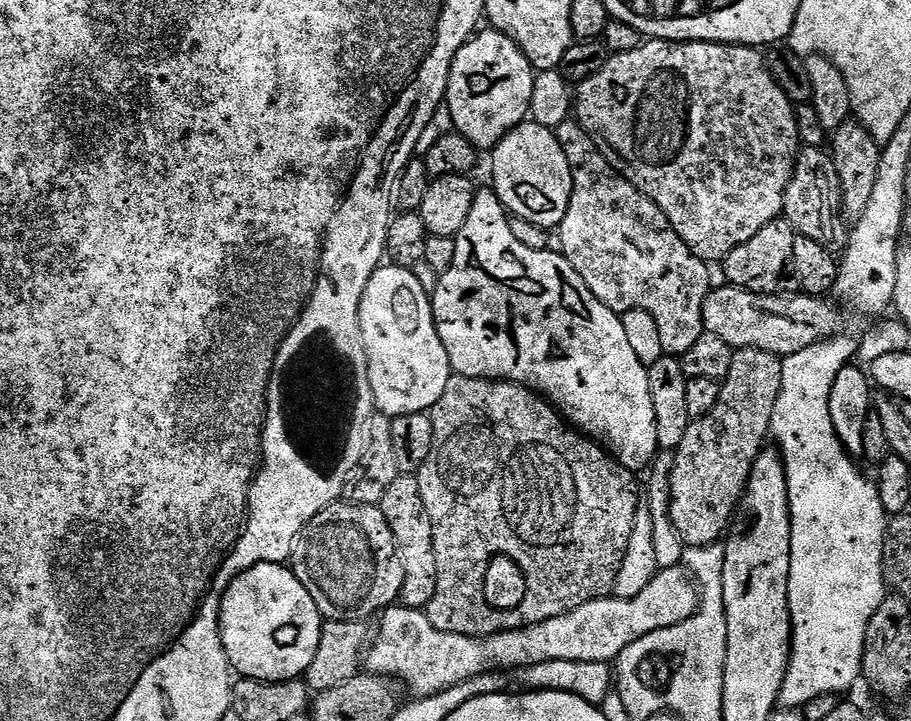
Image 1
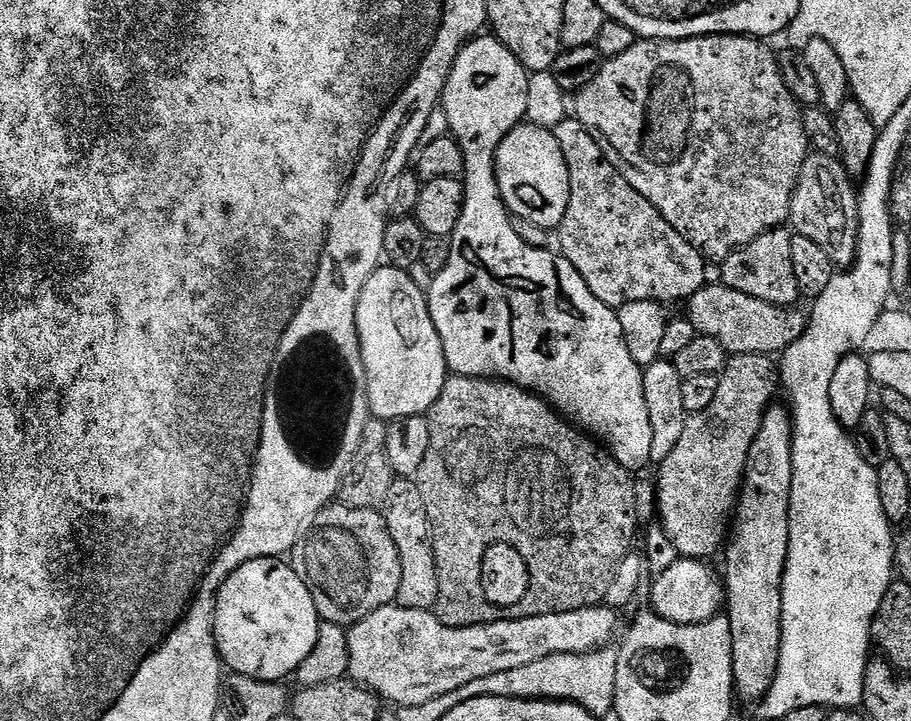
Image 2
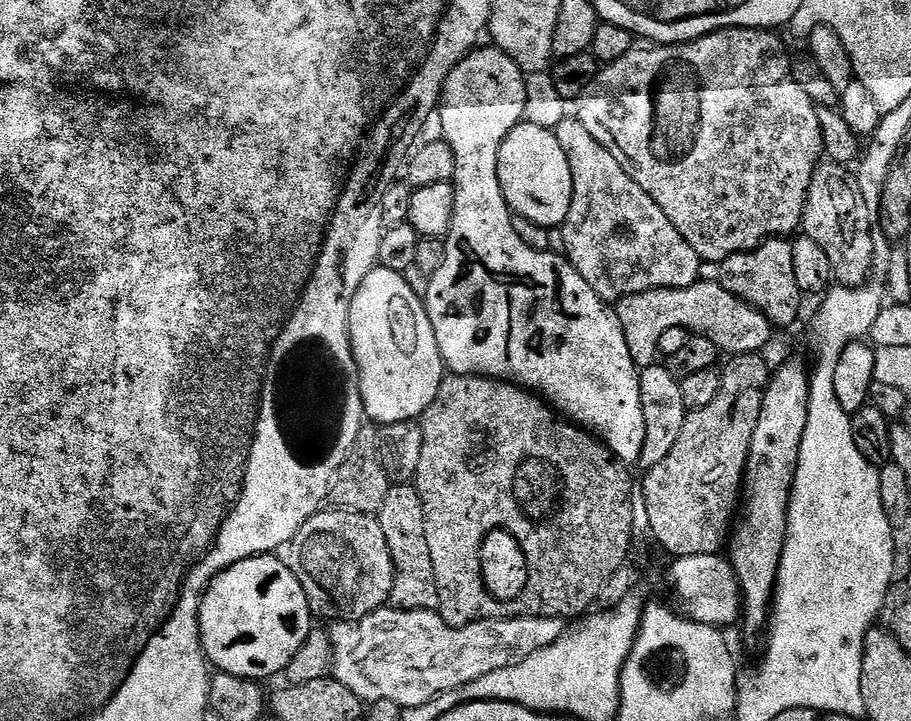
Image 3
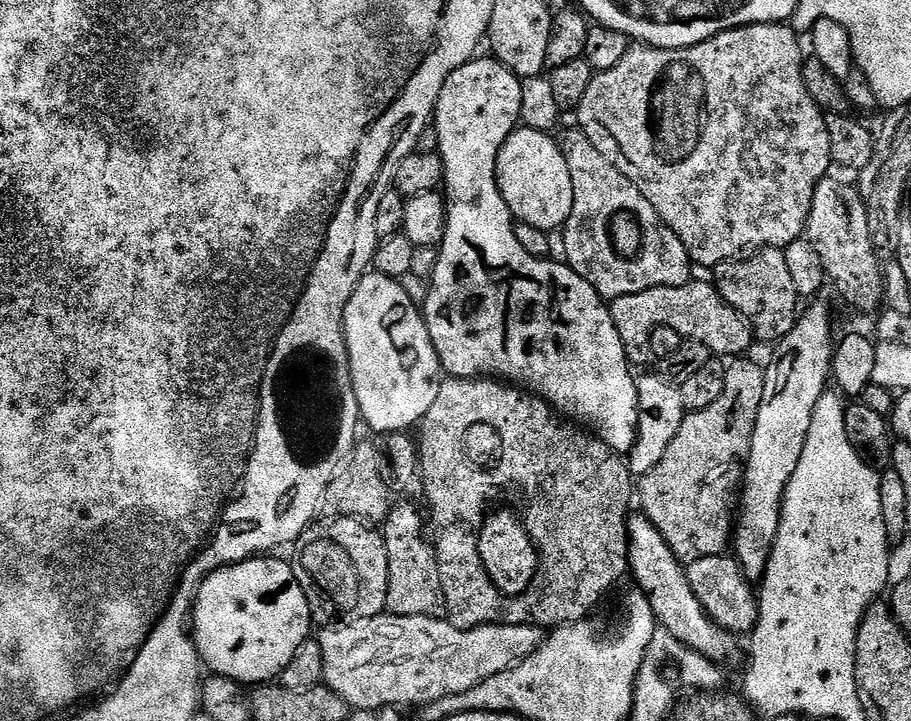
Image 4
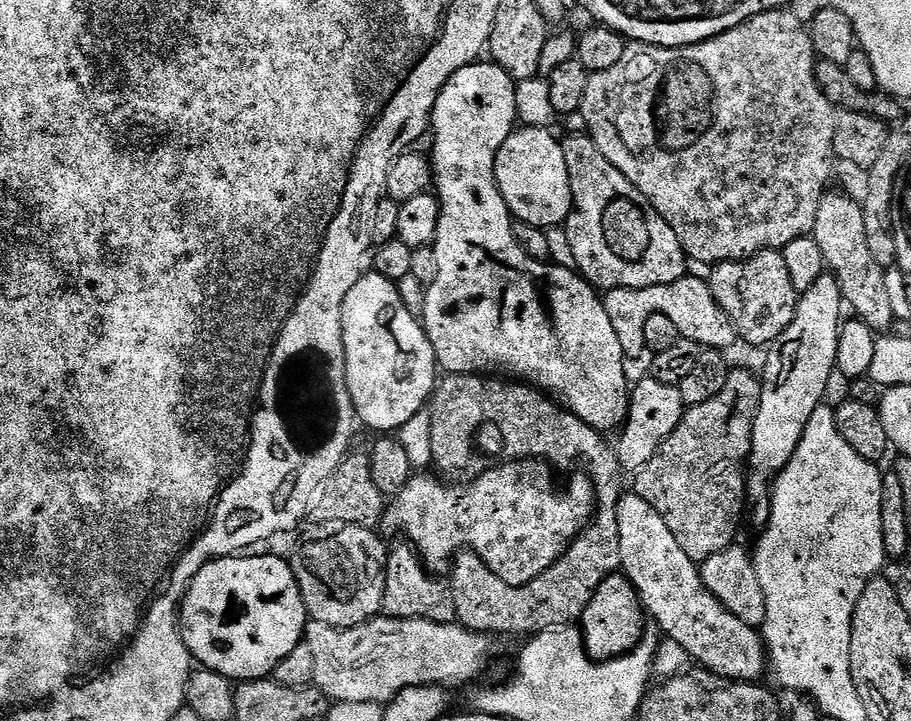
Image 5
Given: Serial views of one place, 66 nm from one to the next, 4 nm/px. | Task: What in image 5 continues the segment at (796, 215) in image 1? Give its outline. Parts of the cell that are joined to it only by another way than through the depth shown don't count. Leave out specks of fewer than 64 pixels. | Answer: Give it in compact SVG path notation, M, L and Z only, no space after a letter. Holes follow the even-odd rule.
M828 190L821 195L818 206L818 218L812 226L812 235L816 237L818 246L822 246L822 258L827 271L835 276L843 303L852 307L851 315L860 320L866 326L870 326L877 334L884 334L889 331L895 321L893 307L890 304L889 291L886 290L886 269L874 260L870 254L869 243L866 242L865 219L863 218L863 206L859 199L847 196L844 192L832 192Z

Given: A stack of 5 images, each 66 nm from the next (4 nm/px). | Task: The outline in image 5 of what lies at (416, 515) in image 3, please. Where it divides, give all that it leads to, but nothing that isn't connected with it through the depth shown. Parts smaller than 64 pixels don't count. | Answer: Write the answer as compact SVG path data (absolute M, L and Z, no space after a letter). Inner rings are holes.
M400 542L388 553L388 566L384 570L383 615L395 620L429 620L439 624L457 623L454 598L449 585L429 572L419 552L407 542Z

